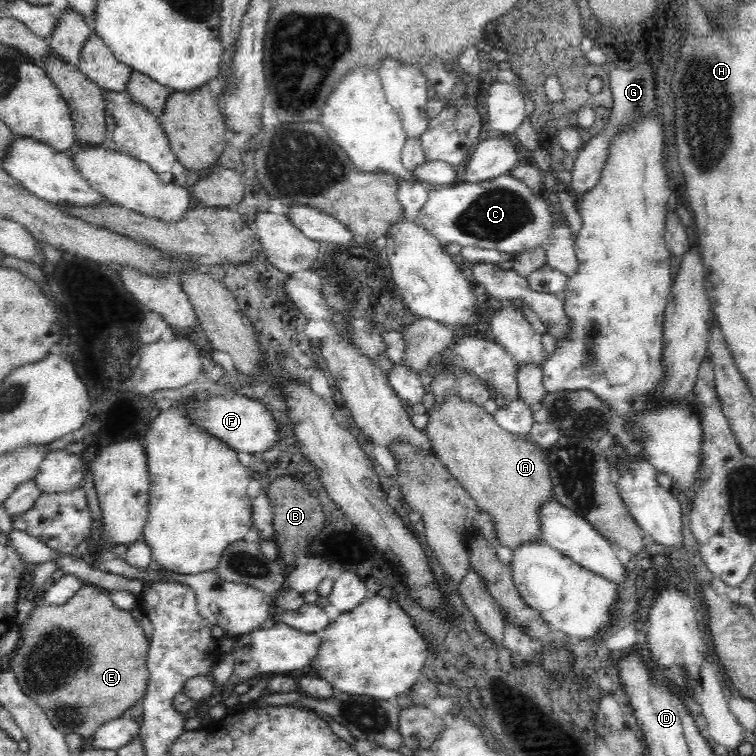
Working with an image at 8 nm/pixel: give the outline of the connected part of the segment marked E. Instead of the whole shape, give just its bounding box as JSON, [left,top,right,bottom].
[10,584,150,738]

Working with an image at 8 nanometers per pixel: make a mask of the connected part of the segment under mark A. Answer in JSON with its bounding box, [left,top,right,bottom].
[425,396,554,552]

